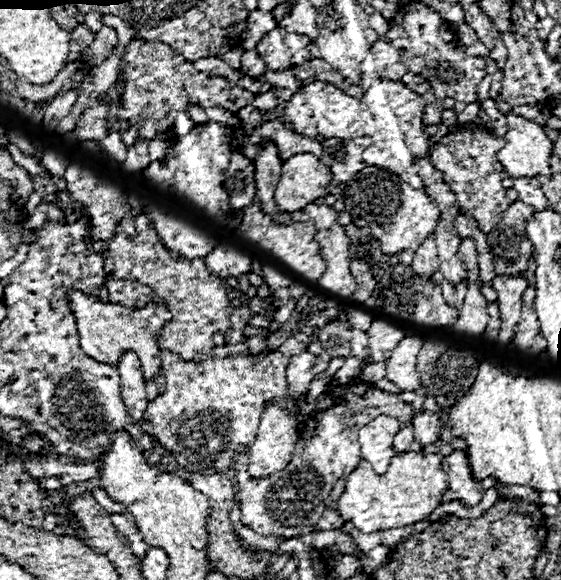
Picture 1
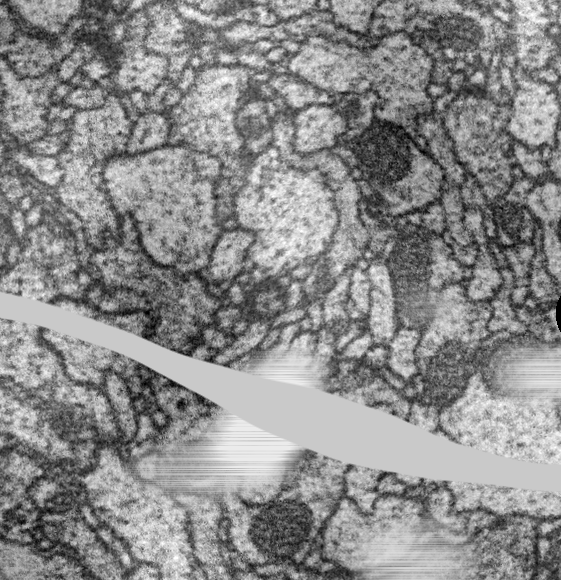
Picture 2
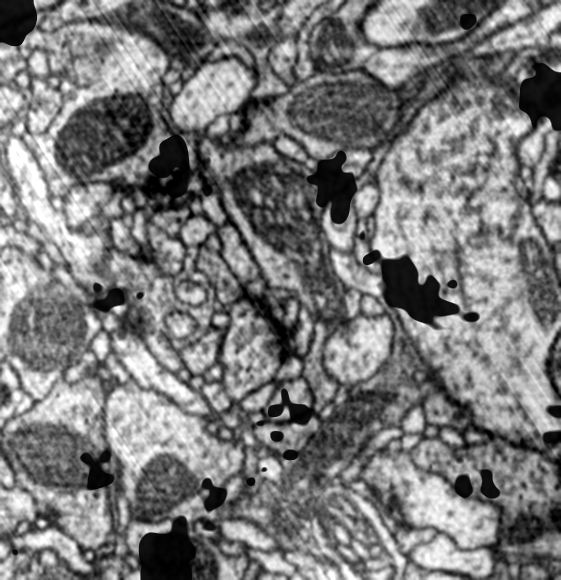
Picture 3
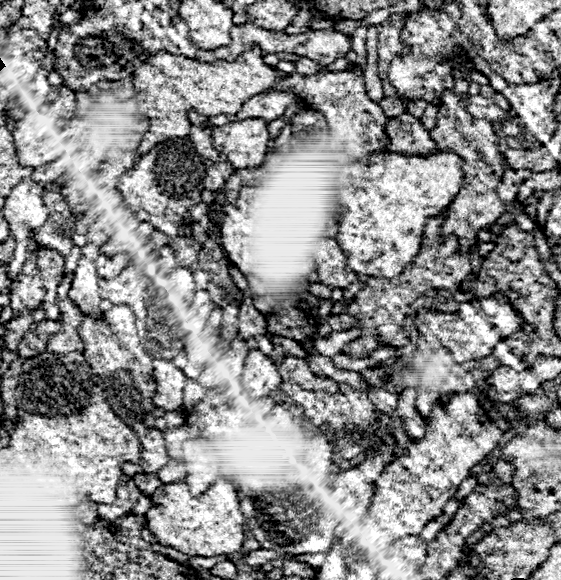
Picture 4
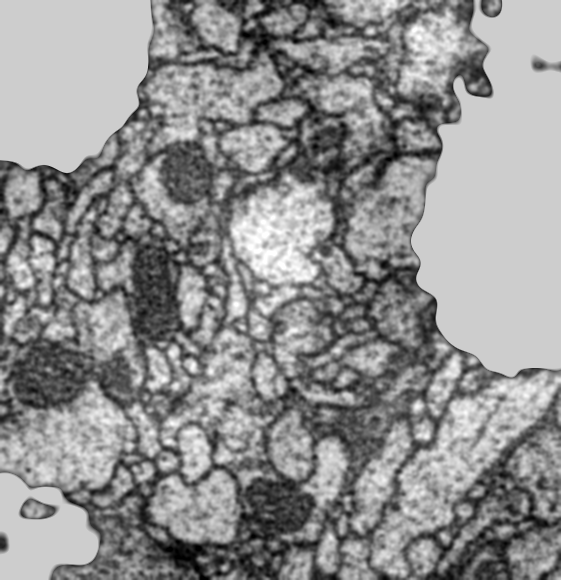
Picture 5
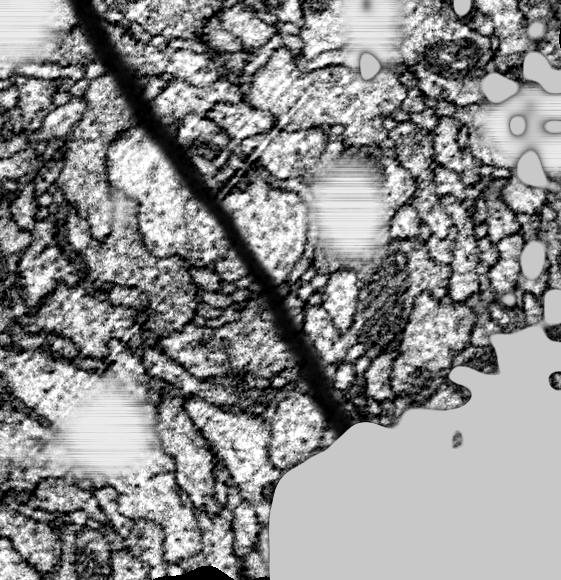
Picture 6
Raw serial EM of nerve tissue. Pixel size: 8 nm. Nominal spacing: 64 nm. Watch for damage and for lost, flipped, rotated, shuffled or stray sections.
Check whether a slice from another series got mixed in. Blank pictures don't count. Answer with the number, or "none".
3

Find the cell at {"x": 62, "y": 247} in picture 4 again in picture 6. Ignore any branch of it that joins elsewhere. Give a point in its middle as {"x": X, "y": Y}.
{"x": 500, "y": 223}

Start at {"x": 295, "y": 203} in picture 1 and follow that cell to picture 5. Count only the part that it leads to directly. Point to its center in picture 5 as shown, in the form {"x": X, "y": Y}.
{"x": 254, "y": 148}

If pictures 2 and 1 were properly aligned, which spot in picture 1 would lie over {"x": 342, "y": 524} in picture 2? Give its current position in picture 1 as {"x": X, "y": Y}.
{"x": 355, "y": 483}

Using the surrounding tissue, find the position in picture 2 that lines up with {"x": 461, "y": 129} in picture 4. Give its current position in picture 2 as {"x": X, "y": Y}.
{"x": 97, "y": 118}

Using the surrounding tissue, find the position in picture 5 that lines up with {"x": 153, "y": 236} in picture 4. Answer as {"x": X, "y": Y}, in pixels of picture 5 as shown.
{"x": 162, "y": 244}

